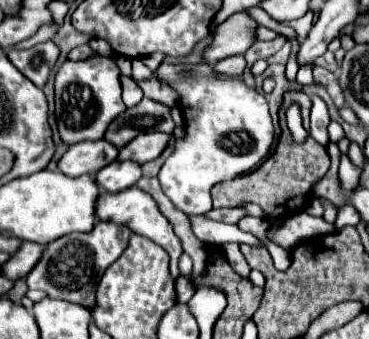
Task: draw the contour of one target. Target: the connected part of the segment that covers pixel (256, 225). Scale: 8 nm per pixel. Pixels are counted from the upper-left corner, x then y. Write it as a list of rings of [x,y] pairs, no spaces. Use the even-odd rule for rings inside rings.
[[[245,215],[245,217],[241,217],[241,219],[239,219],[239,223],[237,223],[237,227],[239,227],[241,231],[253,233],[253,235],[261,237],[263,241],[265,241],[265,229],[267,229],[267,225],[269,225],[269,223],[267,223],[265,219],[251,217],[251,215]]]

